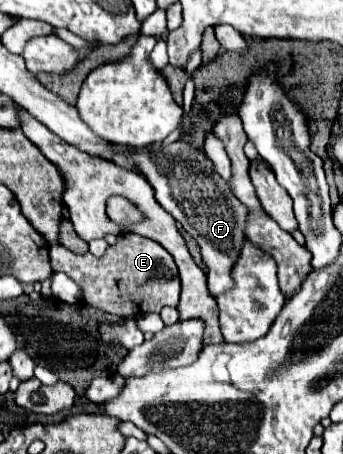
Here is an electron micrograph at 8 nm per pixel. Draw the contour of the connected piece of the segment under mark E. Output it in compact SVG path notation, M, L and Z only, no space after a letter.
M120 234L116 246L120 248L118 254L114 254L114 262L120 268L118 274L112 274L108 268L102 266L106 260L100 260L90 252L74 254L62 244L50 246L52 270L64 272L74 282L78 282L86 304L110 314L122 314L122 318L146 312L160 312L164 306L178 304L180 298L178 268L174 264L174 258L158 242L138 234Z

